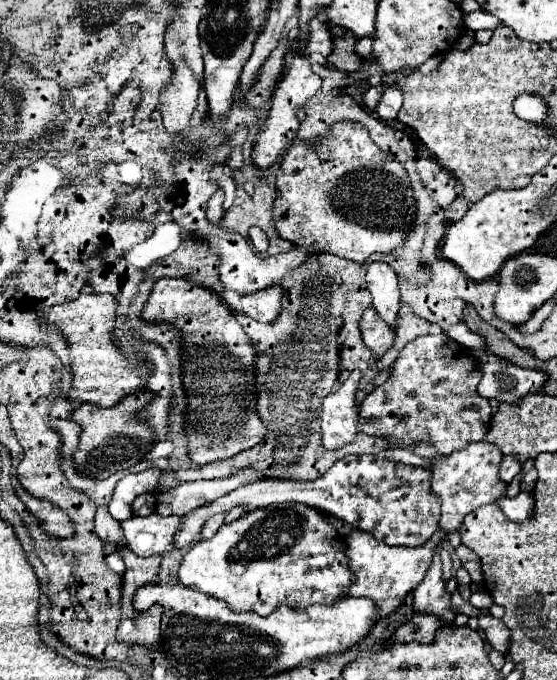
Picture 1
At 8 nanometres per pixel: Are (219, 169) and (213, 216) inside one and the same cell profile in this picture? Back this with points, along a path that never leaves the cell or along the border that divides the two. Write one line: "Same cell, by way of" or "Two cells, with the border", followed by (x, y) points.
Two cells, with the border (219, 189), (222, 189), (222, 192), (225, 194), (223, 203), (223, 208), (225, 212)

